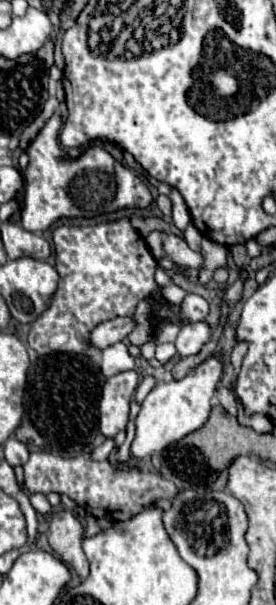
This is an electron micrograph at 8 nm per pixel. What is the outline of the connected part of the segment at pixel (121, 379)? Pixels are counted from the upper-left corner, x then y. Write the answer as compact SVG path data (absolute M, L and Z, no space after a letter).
M121 371L105 381L99 403L101 433L105 437L115 437L121 429L125 429L129 417L129 401L137 389L137 383L139 379L135 371Z

